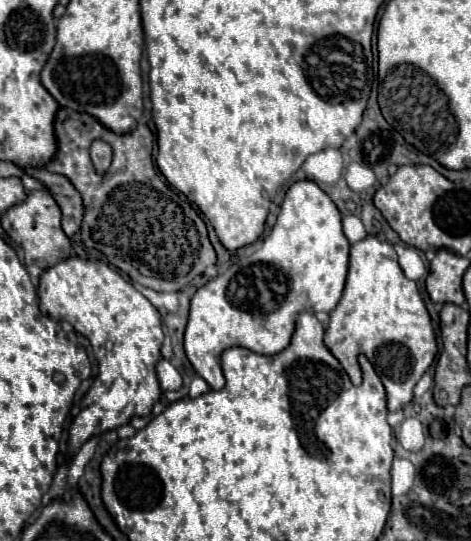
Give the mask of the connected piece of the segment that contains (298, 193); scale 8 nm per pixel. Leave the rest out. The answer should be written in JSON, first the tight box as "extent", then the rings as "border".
{"extent":[184,181,350,389],"border":[[[296,181],[284,197],[278,219],[262,247],[248,259],[230,265],[228,271],[204,287],[200,287],[190,303],[190,319],[184,331],[184,351],[194,371],[212,387],[222,389],[225,378],[220,369],[220,355],[230,347],[246,347],[260,355],[276,355],[288,347],[294,333],[294,321],[302,311],[326,311],[330,313],[346,283],[350,243],[342,233],[342,217],[332,199],[314,181]]]}

